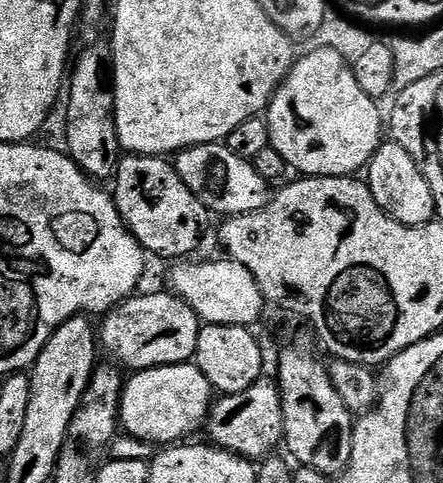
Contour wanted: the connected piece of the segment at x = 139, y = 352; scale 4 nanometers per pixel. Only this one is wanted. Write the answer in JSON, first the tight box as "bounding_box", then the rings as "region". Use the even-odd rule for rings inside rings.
{"bounding_box":[101,292,202,371],"region":[[[165,292],[150,293],[147,297],[135,295],[101,318],[101,348],[103,345],[119,366],[127,365],[128,370],[137,371],[189,362],[193,358],[202,325],[187,301],[173,292]]]}

